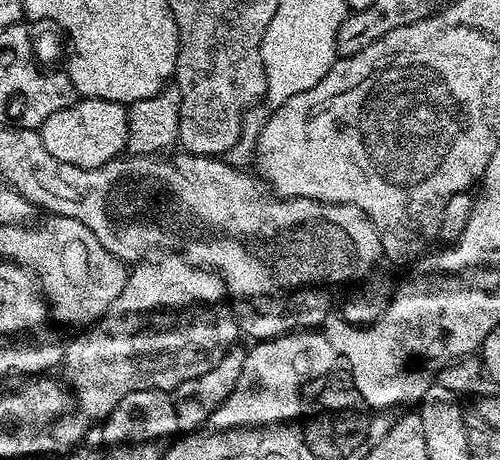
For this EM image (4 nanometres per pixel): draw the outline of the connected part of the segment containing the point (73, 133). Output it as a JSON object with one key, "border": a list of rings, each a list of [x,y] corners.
{"border":[[[84,97],[76,100],[70,107],[58,106],[51,113],[51,117],[43,121],[39,134],[51,157],[59,157],[67,165],[75,165],[79,169],[95,169],[107,165],[112,159],[118,158],[129,145],[129,112],[126,104],[102,99],[87,99]]]}

